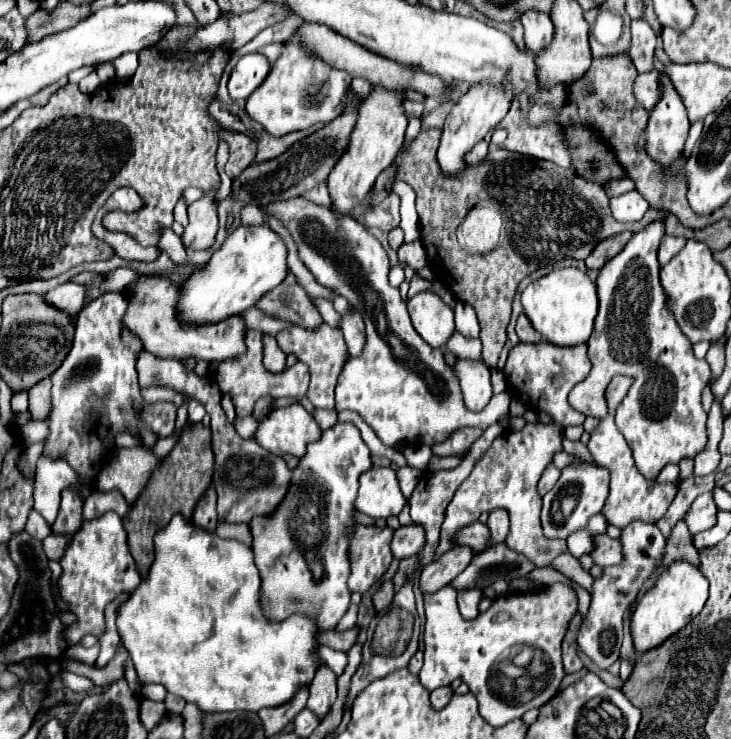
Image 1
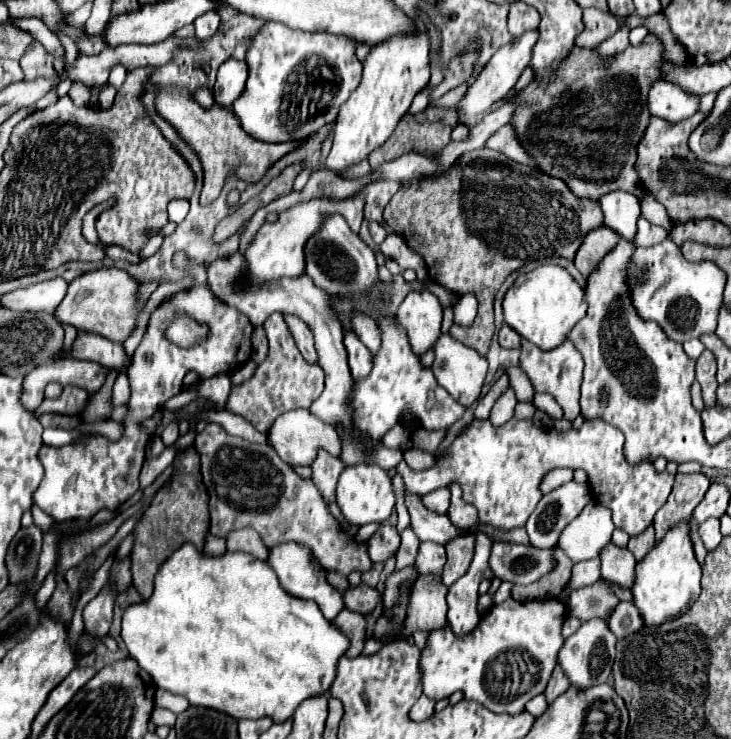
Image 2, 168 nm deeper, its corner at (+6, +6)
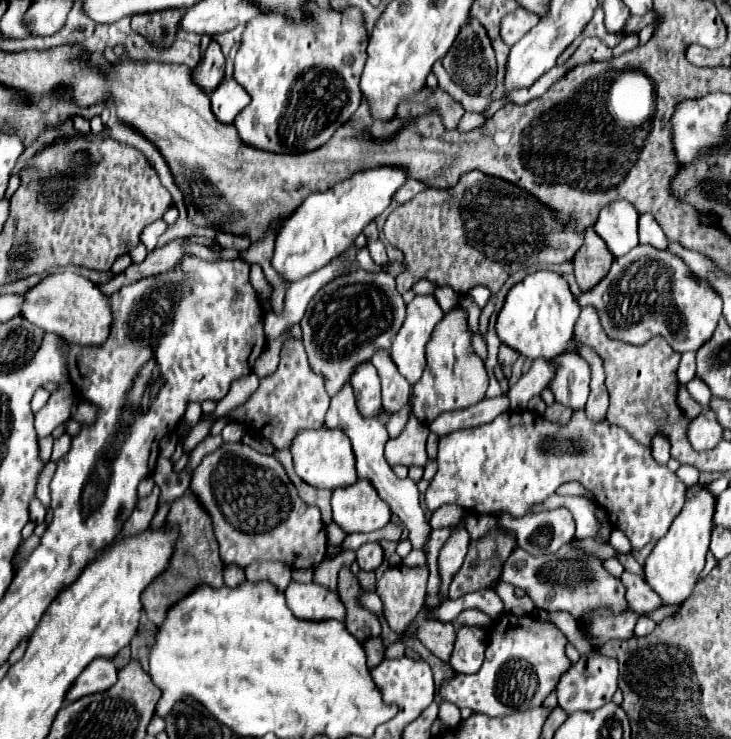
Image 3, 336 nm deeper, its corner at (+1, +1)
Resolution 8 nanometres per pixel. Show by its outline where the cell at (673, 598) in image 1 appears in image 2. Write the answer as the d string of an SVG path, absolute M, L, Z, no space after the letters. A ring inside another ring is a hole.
M681 520L645 554L641 562L637 562L637 580L633 586L635 606L641 610L647 626L659 626L665 620L679 616L701 592L701 566L693 552L693 542L689 536L691 520Z

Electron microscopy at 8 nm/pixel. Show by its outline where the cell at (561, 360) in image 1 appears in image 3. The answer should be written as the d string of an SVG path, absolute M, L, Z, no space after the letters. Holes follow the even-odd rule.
M566 351L550 361L556 367L548 389L554 393L556 401L572 407L574 411L584 409L590 393L590 367L574 351Z

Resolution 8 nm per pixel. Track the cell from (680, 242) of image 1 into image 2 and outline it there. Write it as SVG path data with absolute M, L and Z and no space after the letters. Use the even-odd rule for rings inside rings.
M643 216L637 222L637 236L635 236L635 246L653 246L657 242L663 242L667 238L667 232L661 226L655 226L647 222Z

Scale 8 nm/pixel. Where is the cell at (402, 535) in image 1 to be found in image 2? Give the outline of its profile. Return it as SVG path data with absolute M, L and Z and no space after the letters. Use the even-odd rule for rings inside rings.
M383 522L379 530L367 540L367 554L371 556L371 562L385 562L387 558L391 558L399 548L399 542L401 538L397 530L391 524Z

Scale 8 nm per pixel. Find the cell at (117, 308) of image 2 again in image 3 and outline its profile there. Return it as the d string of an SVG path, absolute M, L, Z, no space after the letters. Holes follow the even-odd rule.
M74 273L50 275L30 289L26 293L22 317L48 333L62 335L74 345L102 345L112 329L110 295L106 295L98 283Z

